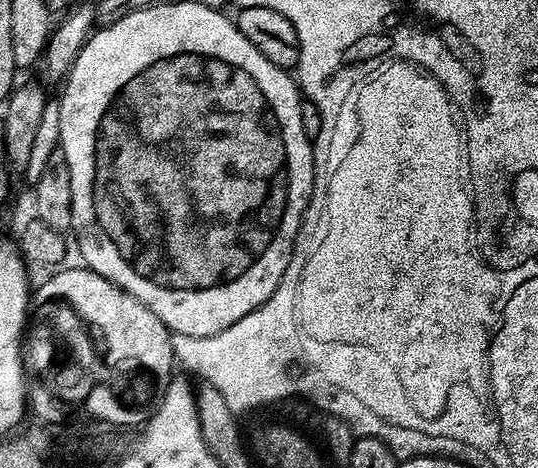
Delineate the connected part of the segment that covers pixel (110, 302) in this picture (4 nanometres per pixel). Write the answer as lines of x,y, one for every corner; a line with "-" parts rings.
86,265
78,266
64,266
54,273
48,274
51,276
40,285
39,292
36,295
34,292
34,302
36,299
39,305
46,304
50,295
63,295
63,299
71,299
71,303
75,303
75,307
79,307
79,311
83,311
83,315
87,315
89,323
95,323
95,327
99,327
99,331
103,331
103,339
107,339
107,347
111,347
110,362
112,364
123,359
127,359
127,363
147,363
147,367
151,367
151,376
156,380
170,380
173,375
171,366
175,367
177,362
171,344
172,332
167,330
161,317
157,317
157,313
153,313
153,309
149,309
144,303
137,301
137,297
133,297
125,289
121,289
113,281
101,277
101,273
92,271

